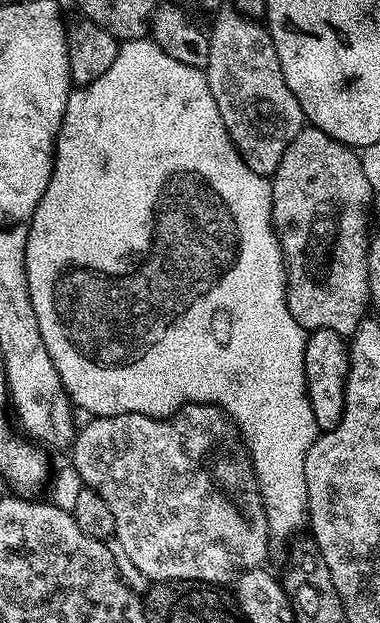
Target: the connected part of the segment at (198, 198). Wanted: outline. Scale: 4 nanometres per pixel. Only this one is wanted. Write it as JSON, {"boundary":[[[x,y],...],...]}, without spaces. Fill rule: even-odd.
{"boundary":[[[151,38],[130,39],[120,43],[118,57],[114,57],[114,65],[98,77],[98,81],[90,81],[90,85],[76,87],[68,97],[66,113],[62,117],[60,132],[56,134],[56,160],[50,177],[50,185],[46,185],[46,193],[42,193],[42,201],[38,201],[38,209],[34,209],[32,224],[28,230],[26,241],[26,253],[24,254],[24,268],[28,278],[30,301],[32,302],[32,314],[38,317],[38,329],[42,333],[42,341],[46,341],[46,349],[50,353],[50,361],[60,374],[60,380],[68,391],[68,398],[77,408],[80,407],[92,417],[101,415],[121,415],[122,413],[142,413],[155,419],[165,419],[188,403],[211,403],[213,407],[220,408],[225,416],[240,418],[240,423],[246,425],[246,433],[252,435],[254,441],[254,454],[256,454],[256,472],[258,473],[258,485],[260,486],[260,499],[264,503],[264,512],[268,518],[268,533],[273,540],[284,539],[287,535],[295,536],[300,526],[306,523],[306,508],[308,506],[308,494],[306,493],[306,477],[304,476],[304,462],[310,445],[314,445],[318,434],[318,428],[314,421],[314,409],[310,409],[310,397],[306,393],[306,379],[304,377],[304,340],[306,328],[298,325],[288,308],[288,280],[284,266],[284,253],[280,249],[280,241],[275,227],[272,225],[272,184],[267,178],[254,169],[244,164],[240,151],[232,143],[228,136],[226,125],[222,121],[222,113],[218,113],[218,105],[214,105],[214,93],[210,93],[207,74],[201,68],[182,65],[182,61],[174,61],[166,52],[152,42]]]}

